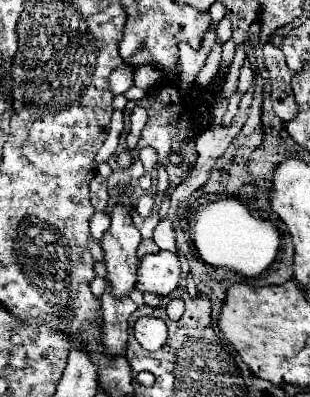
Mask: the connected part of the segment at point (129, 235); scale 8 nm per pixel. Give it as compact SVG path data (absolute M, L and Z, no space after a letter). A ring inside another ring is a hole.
M126 197L112 211L112 225L102 237L104 263L106 263L106 281L112 285L116 297L126 297L136 285L138 257L136 249L140 243L140 233L132 225L132 203Z

